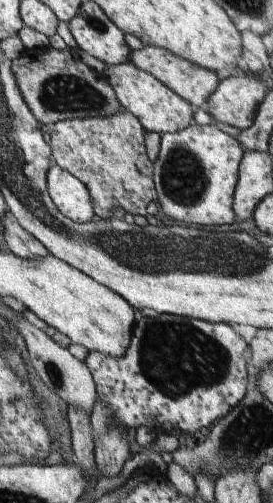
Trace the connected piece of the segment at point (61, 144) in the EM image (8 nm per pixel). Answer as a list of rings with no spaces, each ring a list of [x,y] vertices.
[[[122,109],[118,110],[112,115],[104,117],[74,117],[72,119],[62,120],[51,125],[50,132],[51,139],[49,146],[51,147],[51,154],[53,155],[53,164],[60,166],[64,171],[67,171],[68,173],[74,175],[76,179],[79,179],[88,188],[92,200],[93,210],[97,219],[112,218],[111,211],[114,207],[118,206],[122,207],[122,209],[125,209],[128,213],[131,213],[132,215],[142,215],[142,217],[146,217],[146,207],[148,207],[148,204],[151,201],[156,201],[157,191],[153,178],[153,161],[148,157],[147,149],[145,146],[145,129],[140,123],[140,120],[135,115],[132,115],[132,113],[130,113],[129,111]]]

